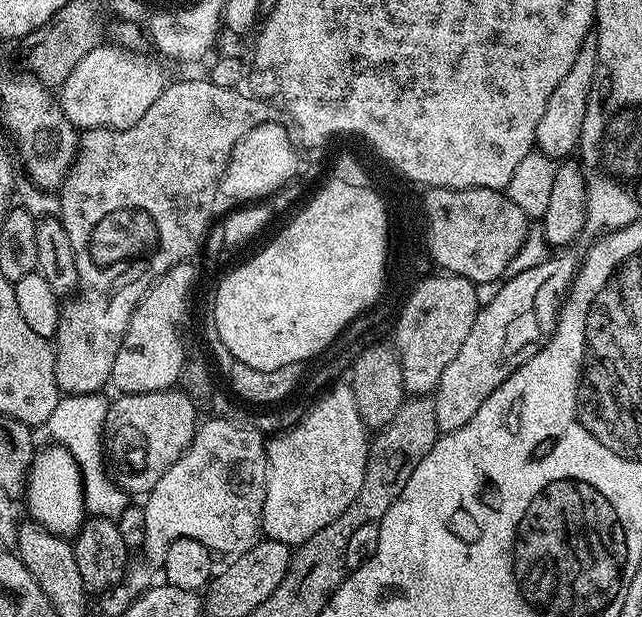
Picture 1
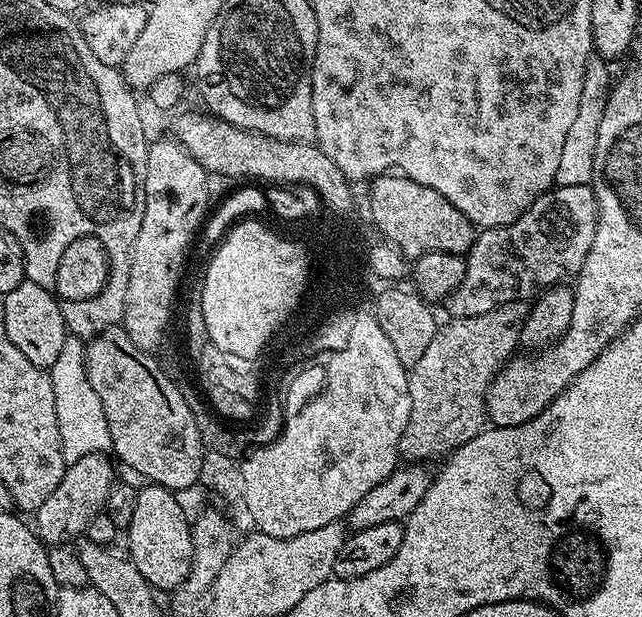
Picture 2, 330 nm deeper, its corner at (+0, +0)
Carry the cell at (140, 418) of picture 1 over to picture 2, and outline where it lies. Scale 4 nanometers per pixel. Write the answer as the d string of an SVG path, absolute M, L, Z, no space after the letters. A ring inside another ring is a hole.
M102 452L90 453L65 467L62 482L58 482L54 494L50 494L50 498L46 498L34 514L34 531L45 545L60 546L68 542L71 536L79 537L87 533L88 523L104 511L104 503L114 483L113 461L108 461L108 458Z

